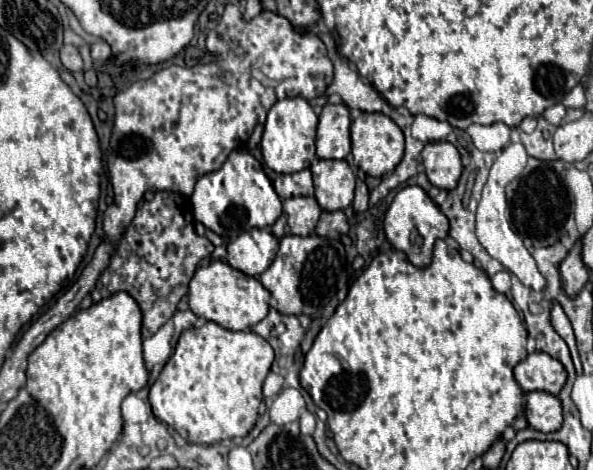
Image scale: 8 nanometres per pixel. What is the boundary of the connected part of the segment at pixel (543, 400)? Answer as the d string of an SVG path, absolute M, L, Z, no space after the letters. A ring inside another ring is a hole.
M533 391L527 397L525 415L527 415L529 425L533 429L537 429L537 431L543 431L543 433L557 431L561 427L561 423L563 423L561 401L551 393Z

